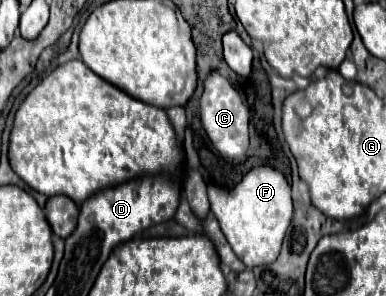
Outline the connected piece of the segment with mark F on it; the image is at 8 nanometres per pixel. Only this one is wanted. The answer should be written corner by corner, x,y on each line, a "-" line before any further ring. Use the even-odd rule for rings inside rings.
256,166
234,188
225,189
209,183
207,193
212,212
218,218
228,244
246,268
272,264
280,254
284,236
294,216
290,184
284,174
272,166

